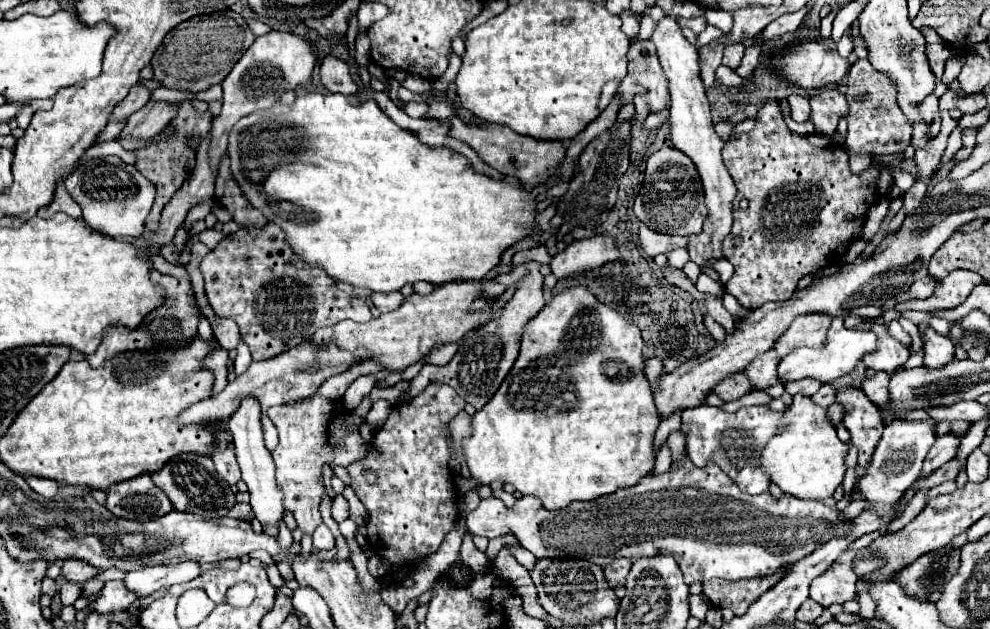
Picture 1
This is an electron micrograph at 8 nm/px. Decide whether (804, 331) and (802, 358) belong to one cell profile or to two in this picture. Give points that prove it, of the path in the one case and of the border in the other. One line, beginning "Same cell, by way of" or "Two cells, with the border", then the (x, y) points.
Two cells, with the border (779, 361), (794, 350), (803, 347), (817, 348), (823, 346), (823, 343), (826, 341), (826, 334), (832, 323), (832, 318)

